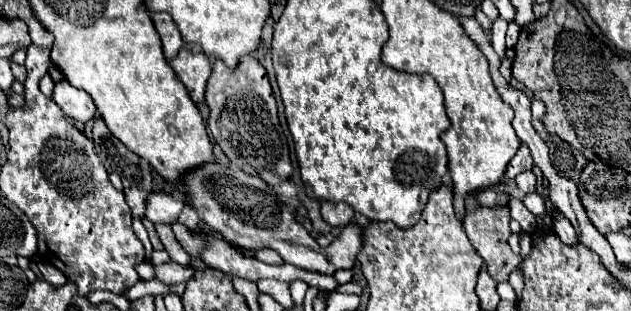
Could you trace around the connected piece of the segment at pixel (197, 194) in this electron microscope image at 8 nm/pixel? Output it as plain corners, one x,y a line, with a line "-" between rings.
207,163
183,177
183,193
199,217
235,247
245,251
271,247
283,257
285,263
305,271
333,275
337,269
351,269
361,249
361,227
357,225
347,225
329,247
321,247
305,231
305,227
295,221
293,207
285,205
263,179
247,175
241,169

